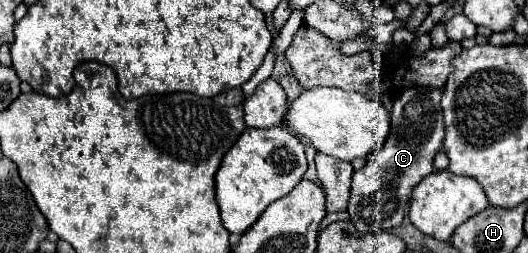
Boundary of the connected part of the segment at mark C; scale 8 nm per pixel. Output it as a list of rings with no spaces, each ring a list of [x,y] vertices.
[[[407,89],[393,101],[389,139],[367,157],[367,163],[353,173],[351,195],[347,211],[351,223],[363,231],[383,231],[397,227],[403,221],[411,189],[429,173],[433,173],[433,157],[443,147],[443,119],[441,119],[441,91],[443,89]]]

